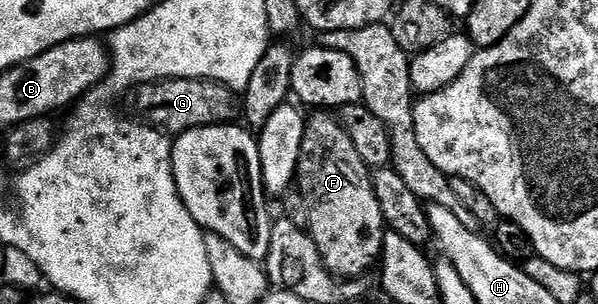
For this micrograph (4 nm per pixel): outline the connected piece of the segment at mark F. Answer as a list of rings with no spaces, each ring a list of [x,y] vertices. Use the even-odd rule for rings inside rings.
[[[316,112],[304,124],[302,148],[296,165],[295,185],[300,185],[308,209],[306,229],[331,274],[360,280],[380,261],[386,227],[382,204],[374,192],[373,171],[358,154],[350,134],[332,112]]]

